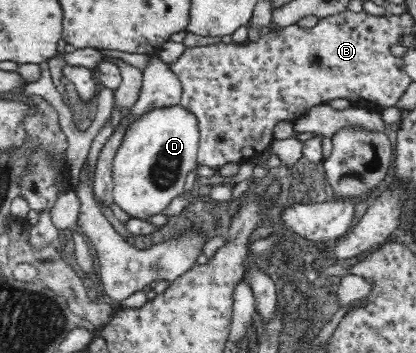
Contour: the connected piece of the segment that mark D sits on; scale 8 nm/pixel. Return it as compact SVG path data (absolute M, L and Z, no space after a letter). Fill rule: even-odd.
M180 105L140 116L140 120L130 126L114 158L116 206L132 220L150 220L162 214L172 200L184 192L187 174L197 166L198 143L198 121Z

